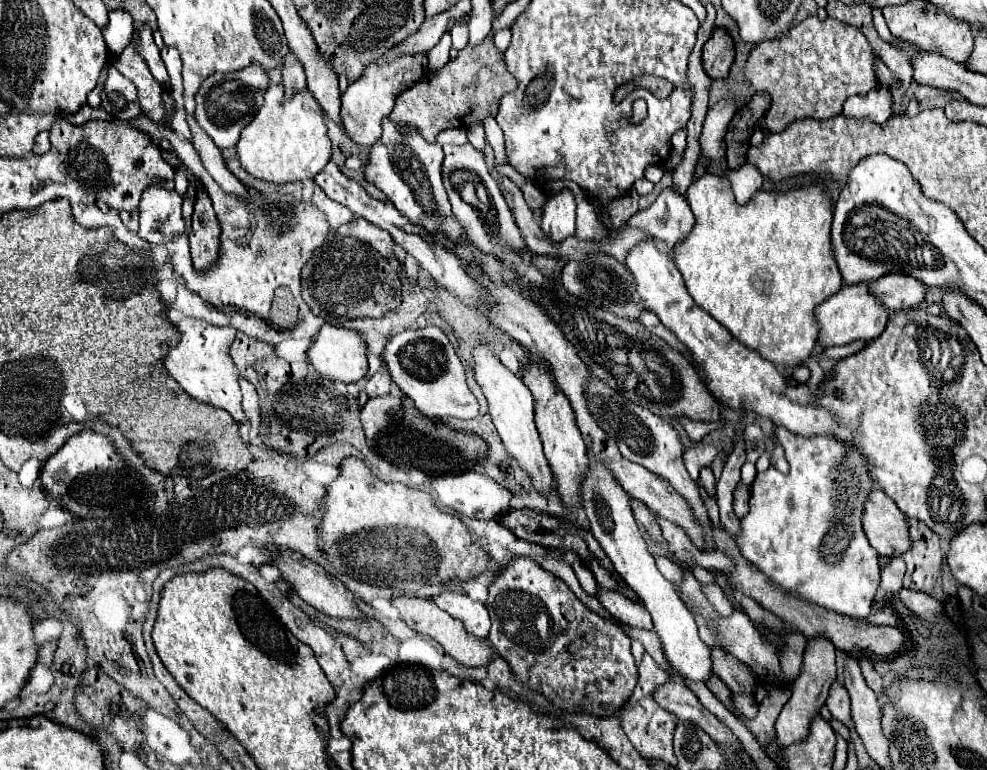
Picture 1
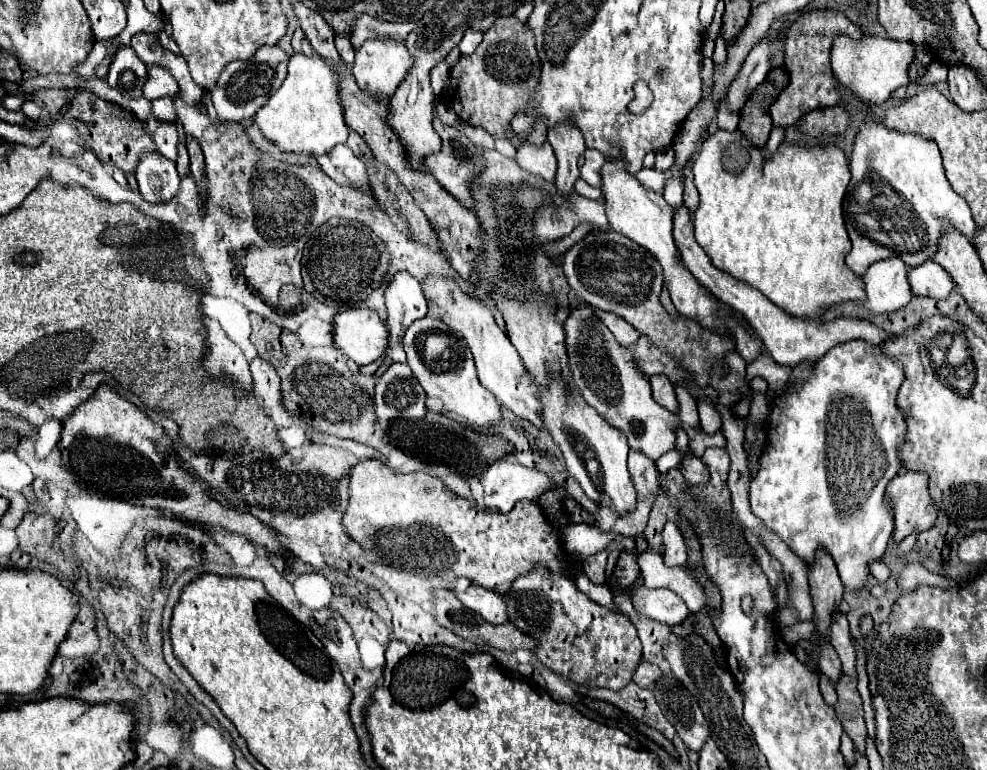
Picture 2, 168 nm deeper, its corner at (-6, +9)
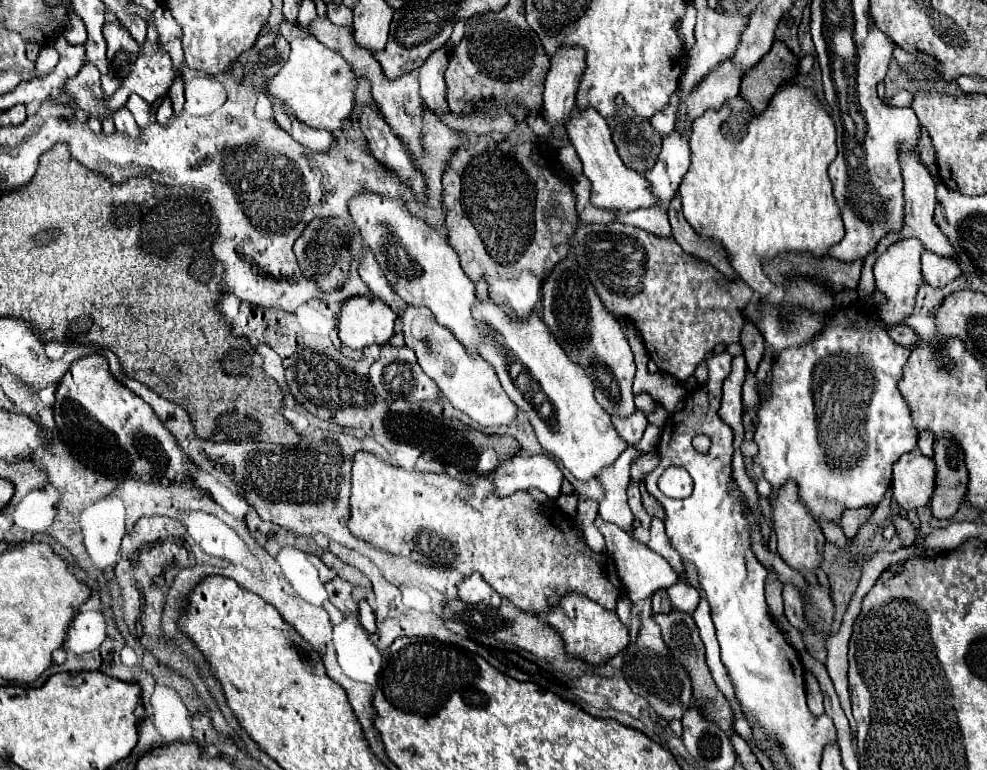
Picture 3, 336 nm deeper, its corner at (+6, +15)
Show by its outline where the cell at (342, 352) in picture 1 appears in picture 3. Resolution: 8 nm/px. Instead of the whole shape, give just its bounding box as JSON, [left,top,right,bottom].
[338,296,398,350]

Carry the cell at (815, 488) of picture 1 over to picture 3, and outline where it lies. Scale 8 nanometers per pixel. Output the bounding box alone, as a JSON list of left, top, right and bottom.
[754,304,916,524]

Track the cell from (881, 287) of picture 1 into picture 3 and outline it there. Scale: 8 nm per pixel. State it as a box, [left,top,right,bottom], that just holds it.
[920,252,962,288]

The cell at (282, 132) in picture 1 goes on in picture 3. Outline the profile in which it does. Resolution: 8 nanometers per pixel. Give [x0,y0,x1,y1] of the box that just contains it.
[264,36,356,130]

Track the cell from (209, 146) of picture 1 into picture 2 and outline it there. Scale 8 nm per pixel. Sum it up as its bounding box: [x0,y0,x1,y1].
[144,64,178,100]

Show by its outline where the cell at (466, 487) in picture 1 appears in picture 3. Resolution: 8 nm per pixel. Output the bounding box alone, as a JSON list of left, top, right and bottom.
[494,454,562,498]

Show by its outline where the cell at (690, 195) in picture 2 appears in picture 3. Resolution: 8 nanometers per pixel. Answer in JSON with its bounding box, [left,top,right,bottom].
[668,196,736,280]

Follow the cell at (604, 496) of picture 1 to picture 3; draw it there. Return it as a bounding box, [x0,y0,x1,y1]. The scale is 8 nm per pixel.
[476,300,626,482]

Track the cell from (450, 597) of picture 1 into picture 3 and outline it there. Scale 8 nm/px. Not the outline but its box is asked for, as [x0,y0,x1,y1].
[458,574,500,608]

